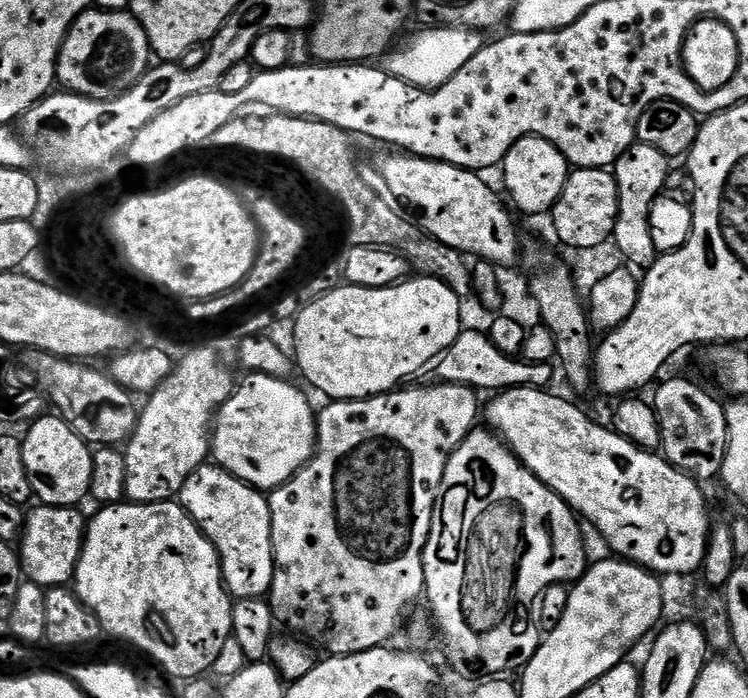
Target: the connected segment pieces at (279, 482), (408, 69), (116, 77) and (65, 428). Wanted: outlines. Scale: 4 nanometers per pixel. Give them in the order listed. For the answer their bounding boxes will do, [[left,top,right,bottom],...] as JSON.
[[210,372,317,490],[382,28,485,88],[56,10,153,100],[22,415,93,508]]

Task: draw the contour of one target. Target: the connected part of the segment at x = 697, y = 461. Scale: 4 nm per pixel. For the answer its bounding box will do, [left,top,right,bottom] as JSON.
[652,378,728,481]

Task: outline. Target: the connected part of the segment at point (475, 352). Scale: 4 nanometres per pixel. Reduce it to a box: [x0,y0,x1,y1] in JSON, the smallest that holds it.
[435,330,555,390]

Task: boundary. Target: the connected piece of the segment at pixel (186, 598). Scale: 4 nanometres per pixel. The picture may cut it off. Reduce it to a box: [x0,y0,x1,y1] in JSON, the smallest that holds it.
[74,499,234,682]

